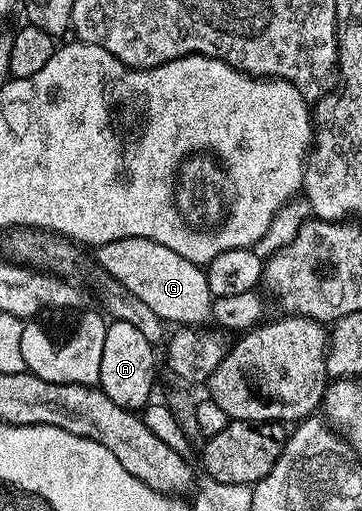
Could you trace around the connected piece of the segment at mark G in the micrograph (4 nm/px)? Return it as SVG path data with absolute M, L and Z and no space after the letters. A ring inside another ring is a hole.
M122 237L95 247L101 268L113 281L121 283L130 294L142 300L163 321L178 326L209 323L212 318L213 294L207 271L196 262L184 259L178 252L148 237Z

